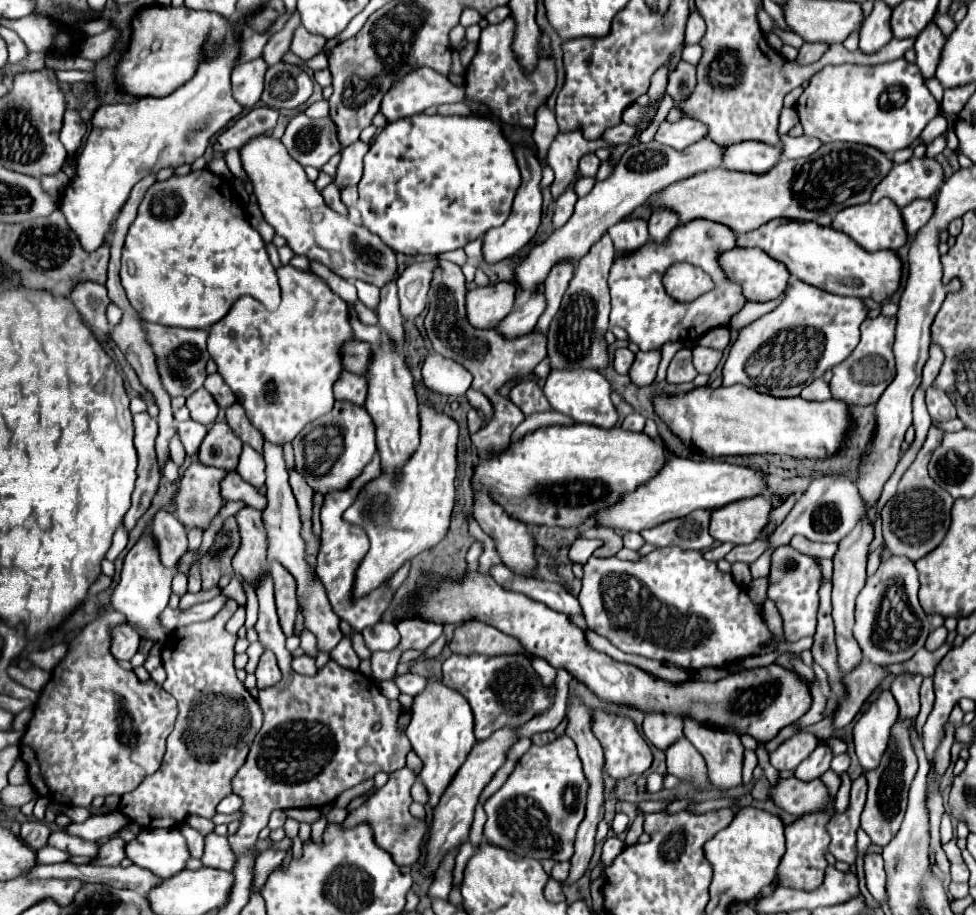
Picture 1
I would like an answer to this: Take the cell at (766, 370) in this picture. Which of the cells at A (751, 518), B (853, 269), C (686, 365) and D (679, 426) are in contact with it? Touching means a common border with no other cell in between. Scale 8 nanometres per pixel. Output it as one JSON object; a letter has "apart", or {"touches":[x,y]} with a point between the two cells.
{"A":"apart","B":{"touches":[823,289]},"C":"apart","D":{"touches":[760,391]}}

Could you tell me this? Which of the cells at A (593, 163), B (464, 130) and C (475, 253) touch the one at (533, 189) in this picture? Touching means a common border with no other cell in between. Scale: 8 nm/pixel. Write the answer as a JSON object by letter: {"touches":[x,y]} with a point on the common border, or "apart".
{"A":"apart","B":{"touches":[514,196]},"C":{"touches":[482,250]}}

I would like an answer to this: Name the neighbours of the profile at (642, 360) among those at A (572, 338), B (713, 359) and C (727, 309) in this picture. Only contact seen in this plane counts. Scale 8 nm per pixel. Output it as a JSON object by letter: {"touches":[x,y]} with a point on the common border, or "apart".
{"A":"apart","B":"apart","C":{"touches":[649,349]}}

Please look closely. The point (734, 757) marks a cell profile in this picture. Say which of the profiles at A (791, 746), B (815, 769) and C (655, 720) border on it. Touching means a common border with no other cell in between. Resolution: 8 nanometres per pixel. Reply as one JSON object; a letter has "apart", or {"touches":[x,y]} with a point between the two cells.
{"A":"apart","B":"apart","C":{"touches":[683,728]}}

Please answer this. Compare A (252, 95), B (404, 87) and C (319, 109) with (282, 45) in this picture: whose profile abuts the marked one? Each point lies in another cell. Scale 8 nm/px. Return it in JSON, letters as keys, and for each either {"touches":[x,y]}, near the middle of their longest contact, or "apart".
{"A":{"touches":[265,60]},"B":"apart","C":"apart"}

